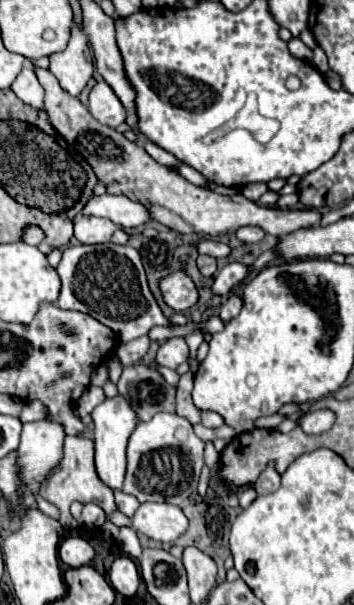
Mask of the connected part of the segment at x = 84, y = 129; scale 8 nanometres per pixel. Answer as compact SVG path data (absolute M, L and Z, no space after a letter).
M34 68L34 70L45 91L42 110L48 114L48 122L62 136L62 140L66 140L72 152L78 154L92 168L98 182L106 186L106 194L116 194L116 196L122 194L142 204L148 210L150 218L156 220L158 224L168 226L170 230L176 230L180 234L194 232L194 234L212 236L212 238L220 234L236 232L238 228L248 224L258 226L264 232L272 236L280 236L280 238L300 228L318 224L320 214L316 210L264 208L244 198L242 194L236 194L230 198L230 196L222 196L222 194L190 184L180 174L158 164L142 148L142 144L134 144L124 134L118 134L114 128L100 124L78 98L72 100L72 96L64 96L64 90L60 88L60 84L56 84L56 76L52 76L52 72L44 68Z

